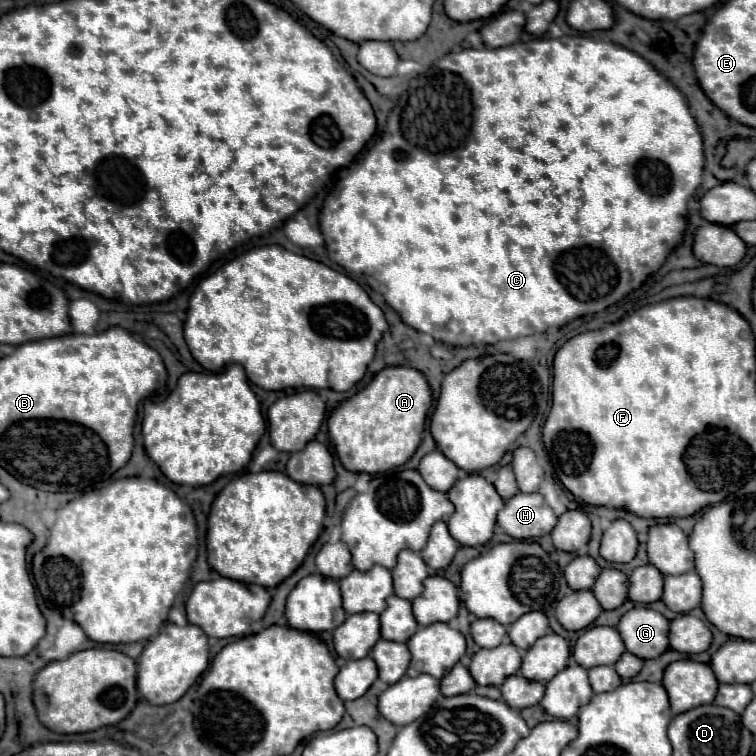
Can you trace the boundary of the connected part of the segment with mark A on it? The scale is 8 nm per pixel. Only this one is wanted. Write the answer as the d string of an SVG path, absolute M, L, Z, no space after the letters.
M386 367L354 397L338 403L328 417L328 435L340 463L354 473L384 473L404 465L422 439L432 393L418 369Z

